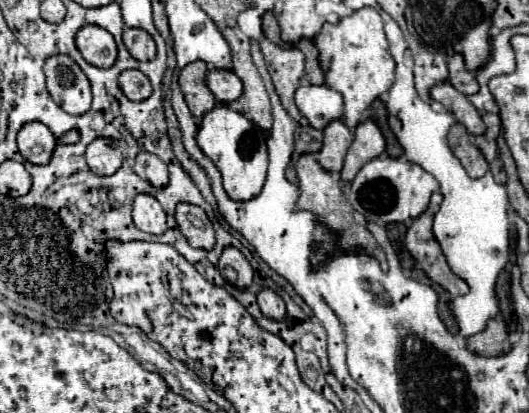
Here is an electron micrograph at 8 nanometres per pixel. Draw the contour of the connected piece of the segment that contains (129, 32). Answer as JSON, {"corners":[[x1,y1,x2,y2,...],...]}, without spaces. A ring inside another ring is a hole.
{"corners":[[126,29,124,31,124,45,128,47,130,55,140,61,150,61,156,57,156,43,150,33,144,29]]}

